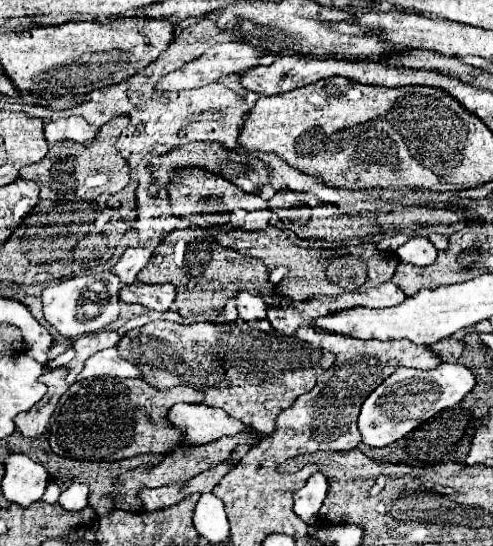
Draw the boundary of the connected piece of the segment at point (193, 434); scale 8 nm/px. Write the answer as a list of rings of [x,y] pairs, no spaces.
[[[175,404],[169,410],[169,422],[185,432],[183,446],[199,446],[247,428],[243,422],[237,422],[223,410],[209,408],[205,404]]]

